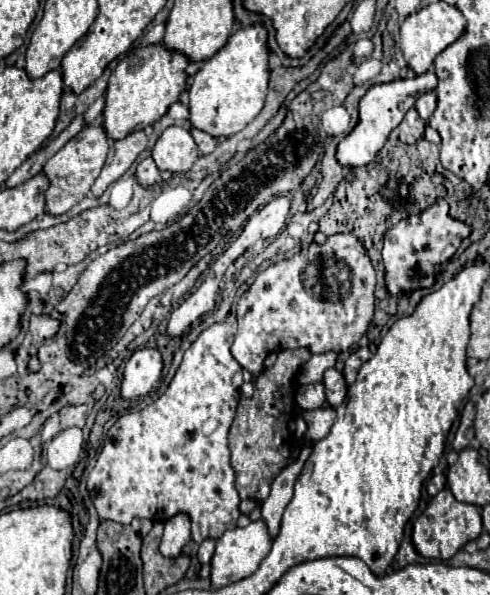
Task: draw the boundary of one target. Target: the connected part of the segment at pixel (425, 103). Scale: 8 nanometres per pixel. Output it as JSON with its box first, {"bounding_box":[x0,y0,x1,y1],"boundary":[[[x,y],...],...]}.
{"bounding_box":[416,91,436,121],"boundary":[[[428,91],[428,93],[422,93],[420,97],[418,97],[418,101],[416,101],[416,111],[420,113],[420,117],[424,119],[424,121],[428,121],[428,117],[434,113],[434,109],[436,109],[436,91]]]}

